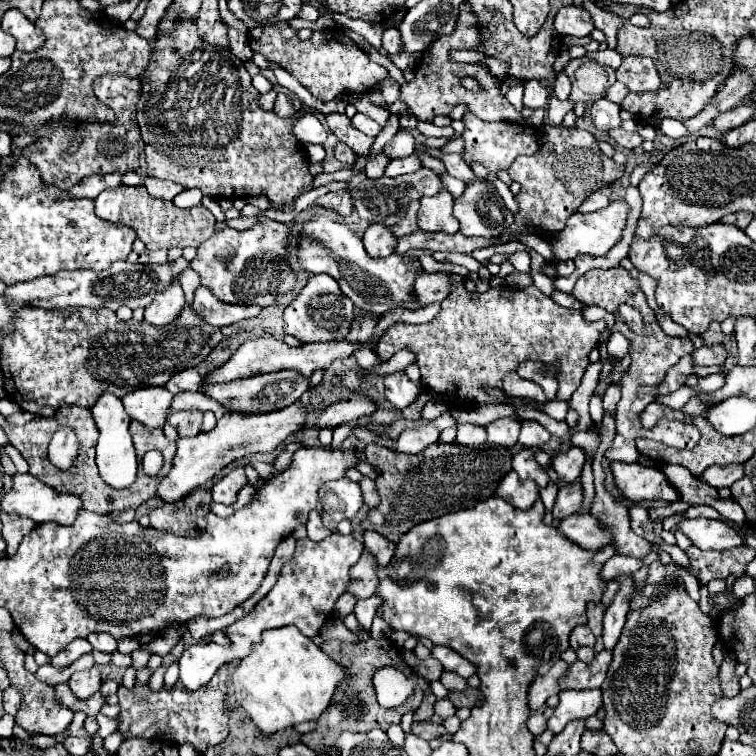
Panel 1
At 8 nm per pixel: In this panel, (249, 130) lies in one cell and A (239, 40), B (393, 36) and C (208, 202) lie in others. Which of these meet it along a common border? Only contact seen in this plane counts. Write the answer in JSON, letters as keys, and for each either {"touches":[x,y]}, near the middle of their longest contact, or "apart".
{"A":{"touches":[235,55]},"B":"apart","C":{"touches":[212,196]}}

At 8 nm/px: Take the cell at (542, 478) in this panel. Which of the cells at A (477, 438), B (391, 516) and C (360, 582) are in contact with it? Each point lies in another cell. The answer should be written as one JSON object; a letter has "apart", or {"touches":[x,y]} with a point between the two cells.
{"A":"apart","B":{"touches":[511,460]},"C":"apart"}

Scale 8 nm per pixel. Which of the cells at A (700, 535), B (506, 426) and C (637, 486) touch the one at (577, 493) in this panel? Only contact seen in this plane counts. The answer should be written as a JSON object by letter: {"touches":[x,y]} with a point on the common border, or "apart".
{"A":"apart","B":"apart","C":"apart"}

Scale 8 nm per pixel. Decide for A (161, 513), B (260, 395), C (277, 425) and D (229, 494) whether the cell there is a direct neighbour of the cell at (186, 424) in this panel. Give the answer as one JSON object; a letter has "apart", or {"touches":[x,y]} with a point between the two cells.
{"A":"apart","B":"apart","C":{"touches":[190,436]},"D":"apart"}

